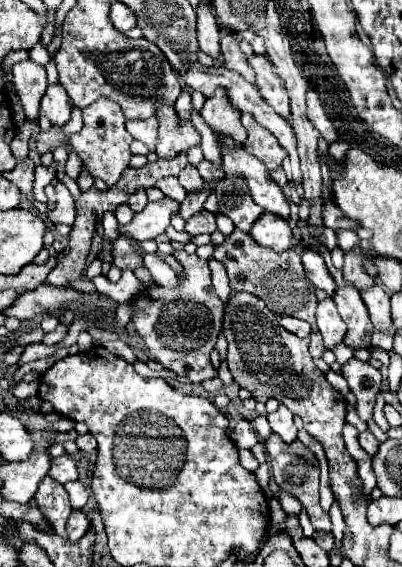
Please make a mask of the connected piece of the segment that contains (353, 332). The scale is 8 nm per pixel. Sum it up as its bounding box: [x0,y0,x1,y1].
[331,285,373,349]

